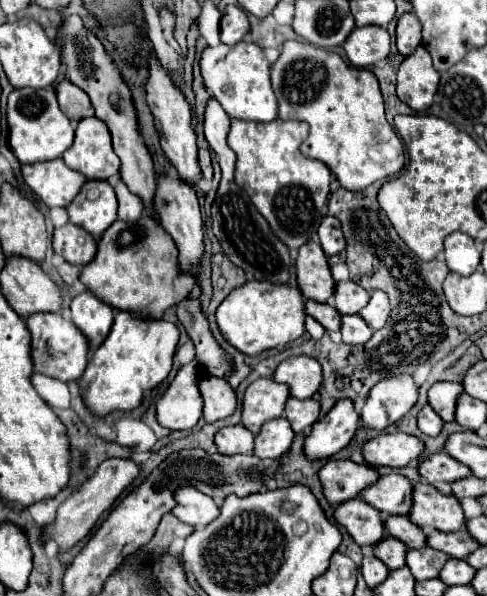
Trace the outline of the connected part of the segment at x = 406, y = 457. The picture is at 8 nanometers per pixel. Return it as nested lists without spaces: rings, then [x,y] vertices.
[[[394,432],[394,434],[380,434],[368,440],[362,448],[364,460],[370,466],[390,466],[402,468],[412,460],[418,460],[424,452],[424,442],[412,434]]]

